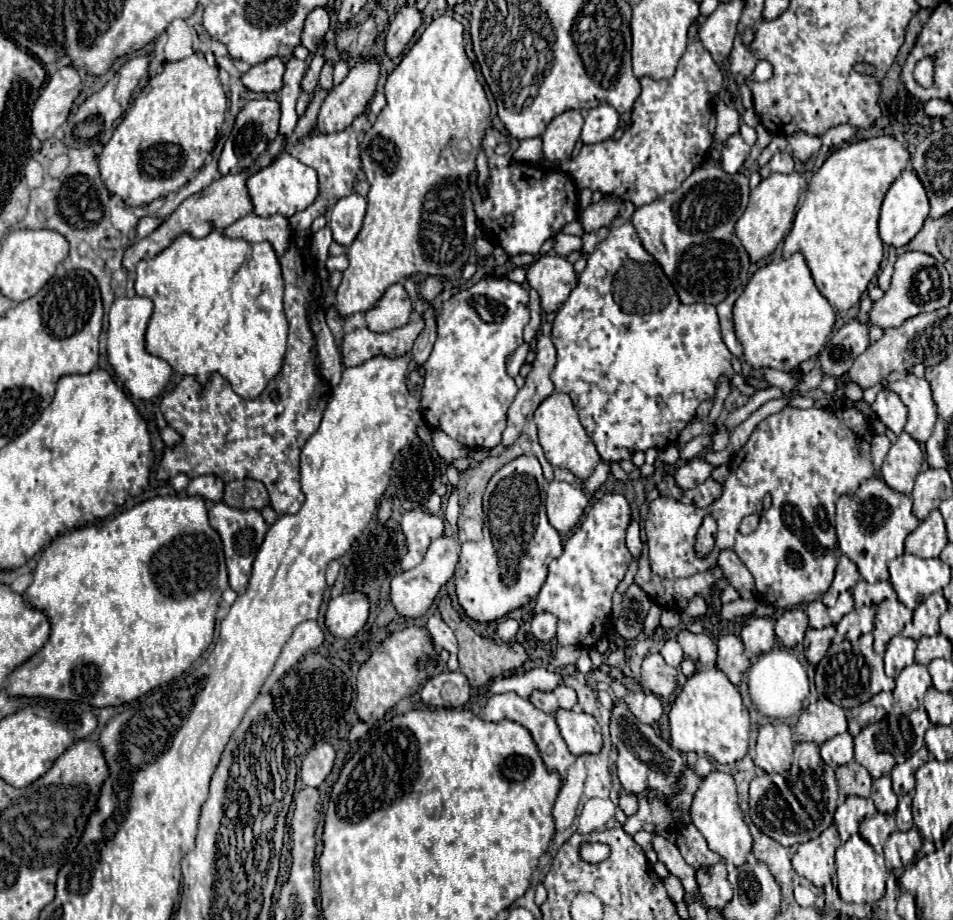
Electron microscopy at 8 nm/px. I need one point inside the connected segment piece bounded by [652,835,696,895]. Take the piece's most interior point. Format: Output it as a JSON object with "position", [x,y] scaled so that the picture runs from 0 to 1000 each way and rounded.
{"position":[701,927]}

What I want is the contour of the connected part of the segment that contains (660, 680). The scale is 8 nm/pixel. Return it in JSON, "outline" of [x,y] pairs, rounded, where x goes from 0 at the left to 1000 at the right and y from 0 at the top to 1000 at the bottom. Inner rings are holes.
{"outline":[[[684,708],[674,718],[674,749],[690,758],[703,758],[711,747],[711,727],[703,725],[690,708]]]}

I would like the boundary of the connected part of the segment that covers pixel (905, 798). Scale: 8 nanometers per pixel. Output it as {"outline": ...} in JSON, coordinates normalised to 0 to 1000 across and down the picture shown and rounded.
{"outline":[[[946,864],[942,871],[942,879],[940,879],[940,895],[944,903],[953,903],[959,899],[957,892],[957,864]]]}

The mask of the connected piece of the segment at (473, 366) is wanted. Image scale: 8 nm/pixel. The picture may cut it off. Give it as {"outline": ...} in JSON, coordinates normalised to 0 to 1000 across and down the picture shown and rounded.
{"outline":[[[514,299],[495,310],[493,314],[483,316],[470,327],[466,327],[458,349],[460,368],[449,392],[445,395],[447,414],[441,425],[443,451],[451,464],[464,466],[474,477],[483,479],[493,488],[516,488],[527,479],[527,471],[531,464],[531,447],[544,427],[539,412],[531,405],[531,390],[550,371],[548,360],[554,351],[554,316],[550,310],[537,308],[531,301]]]}

